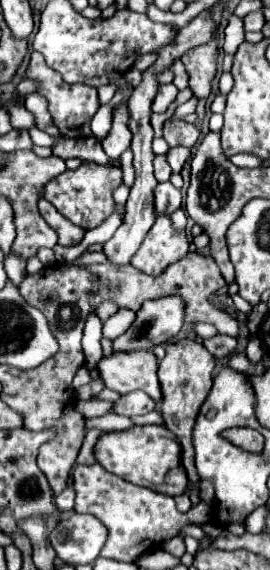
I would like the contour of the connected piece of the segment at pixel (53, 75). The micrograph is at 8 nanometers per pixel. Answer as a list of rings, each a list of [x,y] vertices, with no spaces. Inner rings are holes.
[[[31,52],[31,60],[29,60],[29,66],[27,66],[25,78],[37,80],[37,94],[47,100],[47,108],[49,108],[49,112],[51,112],[51,116],[53,116],[55,126],[61,130],[61,136],[63,136],[63,138],[73,138],[73,140],[77,140],[77,138],[91,136],[89,124],[91,124],[93,114],[95,114],[97,108],[99,108],[97,90],[95,90],[95,88],[85,86],[85,84],[69,84],[69,82],[61,80],[59,72],[55,72],[53,68],[49,68],[39,52]]]

